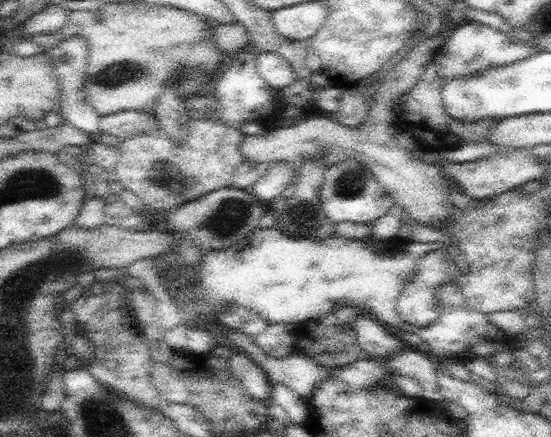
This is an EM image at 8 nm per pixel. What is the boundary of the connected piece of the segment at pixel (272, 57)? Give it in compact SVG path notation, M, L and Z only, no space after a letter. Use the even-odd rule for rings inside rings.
M258 53L257 70L262 79L277 89L286 88L286 86L294 84L297 79L290 61L278 53Z

